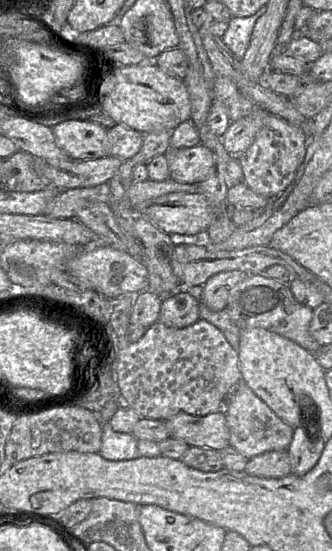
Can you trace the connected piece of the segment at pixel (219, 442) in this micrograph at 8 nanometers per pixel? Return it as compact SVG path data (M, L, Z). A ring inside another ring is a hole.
M220 410L206 416L195 416L185 412L179 412L165 420L171 437L181 439L189 446L205 447L221 450L230 445L230 432L224 410Z

